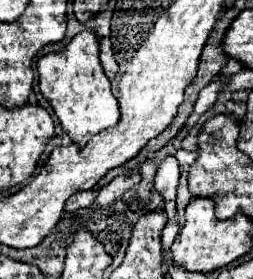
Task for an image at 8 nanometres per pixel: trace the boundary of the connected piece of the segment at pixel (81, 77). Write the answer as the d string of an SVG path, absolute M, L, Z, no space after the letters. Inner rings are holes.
M92 30L76 34L62 52L50 52L38 58L40 92L54 108L62 130L80 146L84 146L94 134L110 128L118 122L118 102L110 90L110 80L100 66L100 44Z

